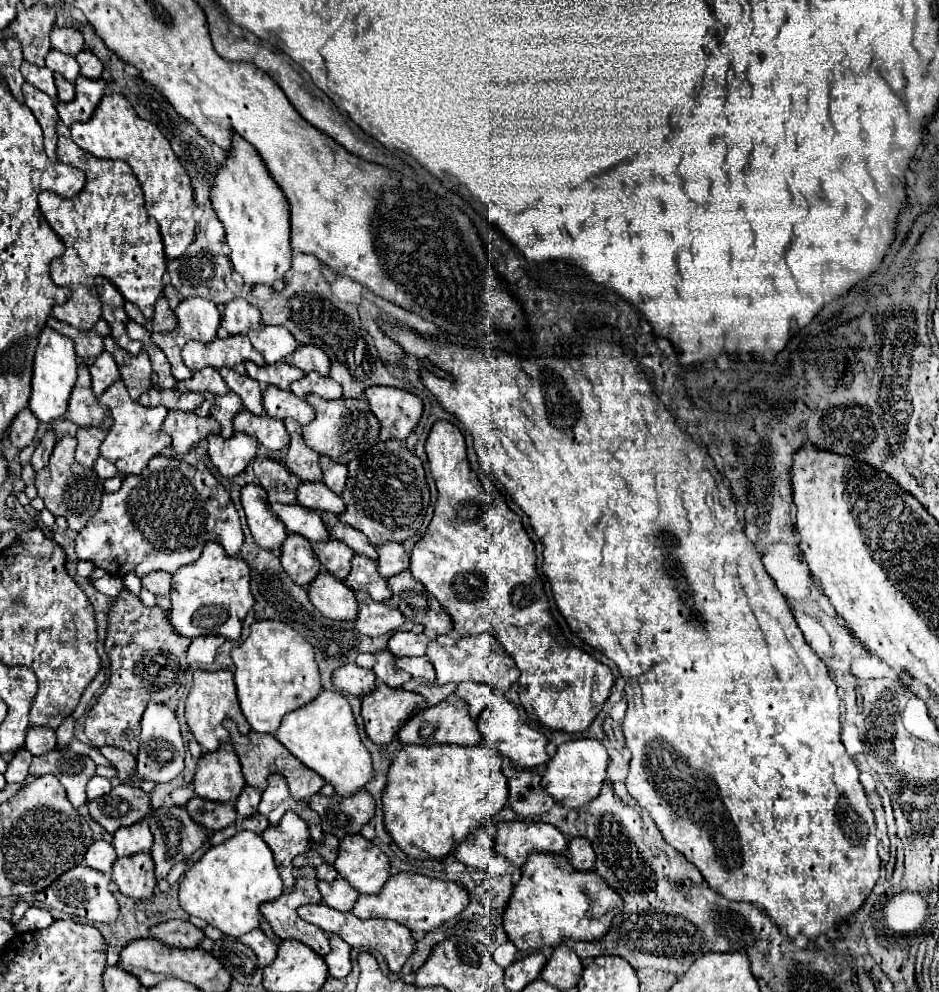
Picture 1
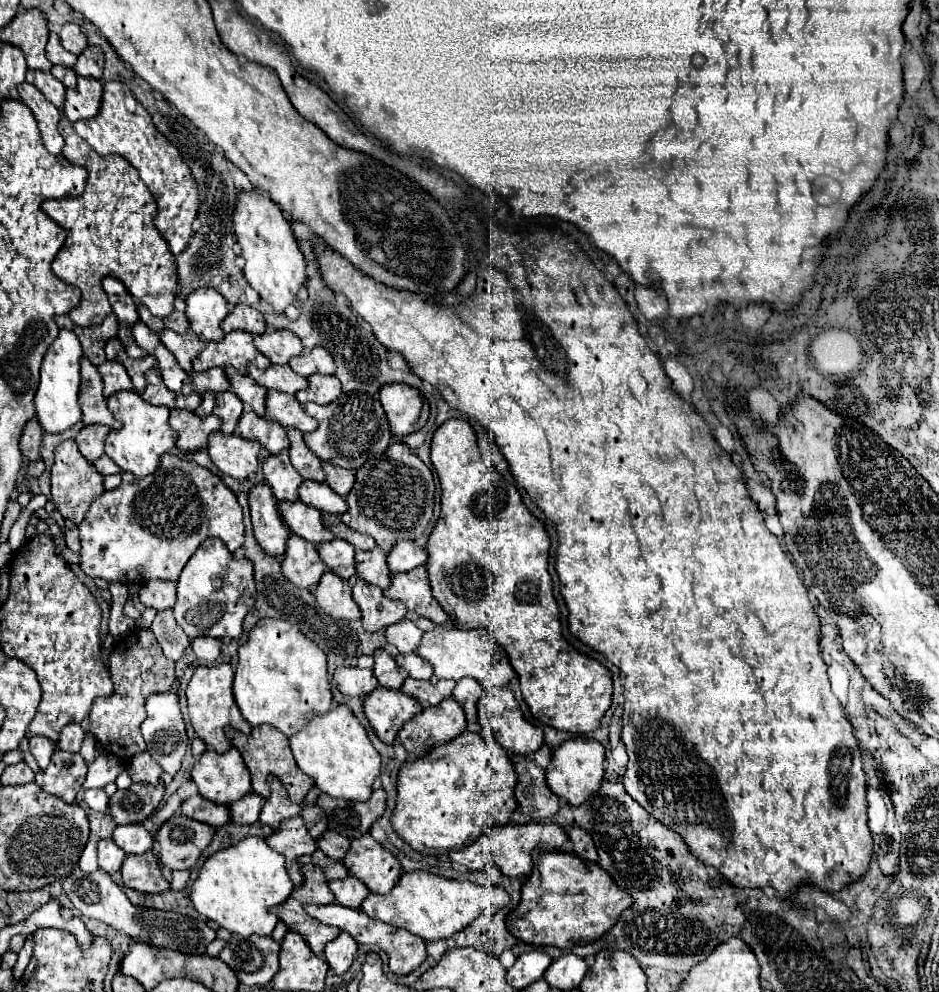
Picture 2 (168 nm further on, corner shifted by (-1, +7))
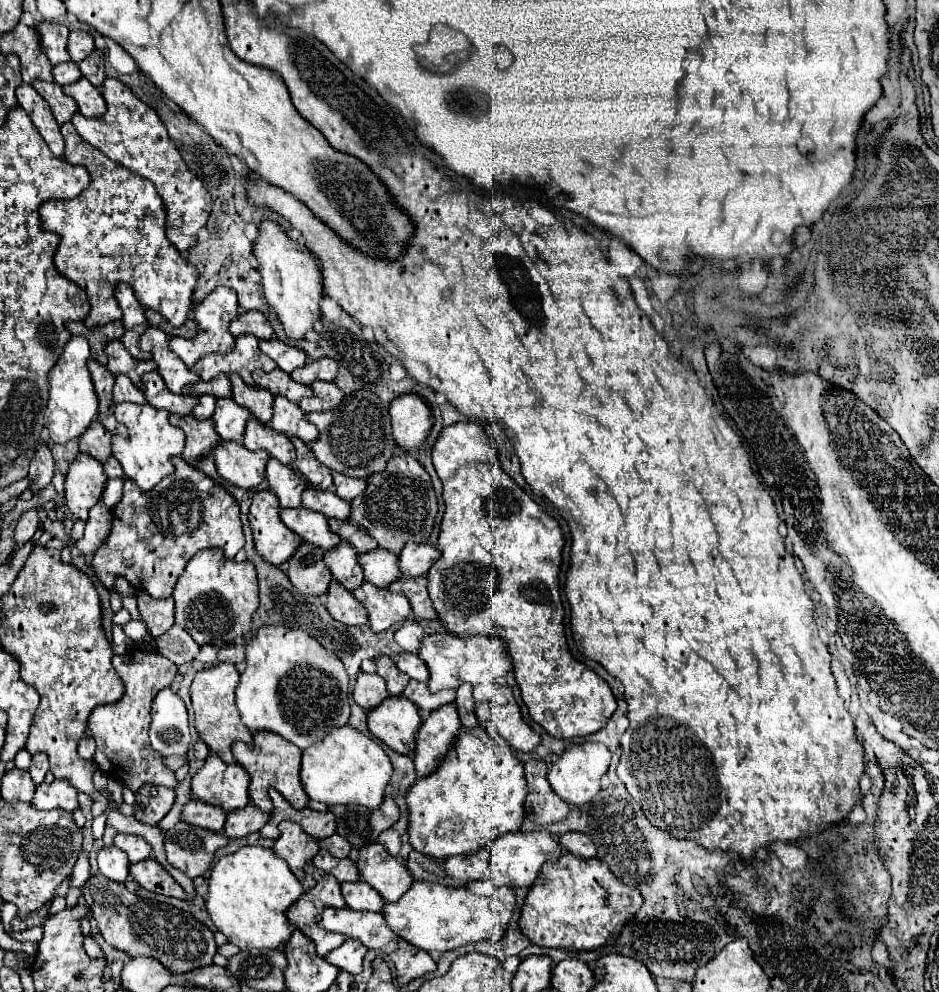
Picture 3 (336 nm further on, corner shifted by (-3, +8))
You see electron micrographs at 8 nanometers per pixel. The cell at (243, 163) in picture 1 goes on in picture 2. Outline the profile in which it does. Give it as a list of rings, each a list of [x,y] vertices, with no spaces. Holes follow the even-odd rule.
[[[257,191],[241,193],[237,195],[233,227],[241,245],[241,257],[245,259],[243,271],[249,285],[259,291],[261,299],[265,299],[277,313],[285,313],[285,309],[295,303],[299,289],[307,283],[307,275],[305,257],[299,251],[283,211],[269,197],[263,197]]]

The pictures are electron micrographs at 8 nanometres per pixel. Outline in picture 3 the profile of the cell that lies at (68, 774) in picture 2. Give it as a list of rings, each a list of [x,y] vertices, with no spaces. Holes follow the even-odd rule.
[[[53,780],[51,784],[43,782],[37,786],[35,790],[35,798],[31,800],[35,808],[39,810],[51,810],[51,808],[61,808],[67,812],[73,812],[79,802],[77,802],[77,794],[73,786],[69,786],[69,782],[63,780]]]

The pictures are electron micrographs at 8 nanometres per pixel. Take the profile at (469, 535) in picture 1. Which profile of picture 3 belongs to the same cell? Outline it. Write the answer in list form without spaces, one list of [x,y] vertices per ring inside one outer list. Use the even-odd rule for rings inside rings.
[[[457,422],[457,424],[451,424],[447,428],[441,430],[435,446],[433,446],[433,466],[443,482],[443,500],[445,500],[445,516],[441,520],[441,532],[439,532],[439,550],[441,550],[441,558],[431,566],[431,570],[427,572],[427,580],[429,580],[429,592],[431,592],[431,602],[439,614],[439,620],[441,624],[447,628],[447,632],[453,632],[453,634],[489,634],[489,636],[499,636],[501,640],[505,640],[507,648],[509,648],[509,654],[513,658],[513,672],[515,672],[515,680],[521,688],[521,694],[523,694],[523,702],[527,704],[529,708],[529,714],[531,718],[541,724],[551,736],[555,738],[575,738],[575,736],[589,736],[597,730],[601,730],[609,716],[615,712],[617,708],[617,702],[615,702],[615,696],[609,688],[609,684],[597,676],[589,666],[585,666],[583,662],[577,662],[569,648],[567,648],[567,642],[565,642],[565,630],[563,630],[563,604],[561,604],[561,598],[559,598],[559,564],[561,564],[561,550],[563,550],[563,534],[561,534],[561,528],[559,524],[539,506],[535,504],[503,470],[501,470],[501,464],[499,464],[499,458],[497,458],[497,450],[495,450],[495,444],[493,440],[485,434],[485,430],[475,424],[475,422]]]

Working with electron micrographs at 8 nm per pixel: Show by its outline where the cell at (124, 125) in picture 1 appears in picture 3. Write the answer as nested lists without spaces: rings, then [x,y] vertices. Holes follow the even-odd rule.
[[[107,78],[103,82],[103,98],[107,102],[107,112],[101,118],[85,118],[81,114],[75,114],[71,118],[75,130],[85,142],[99,148],[105,156],[155,184],[167,210],[167,238],[179,252],[189,250],[197,242],[197,230],[207,224],[207,216],[211,212],[211,194],[205,190],[203,182],[187,168],[177,146],[167,136],[163,122],[151,106],[143,104],[117,78]]]

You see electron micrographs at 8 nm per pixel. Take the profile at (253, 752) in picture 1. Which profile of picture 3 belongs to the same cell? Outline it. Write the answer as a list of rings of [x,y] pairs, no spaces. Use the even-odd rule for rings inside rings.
[[[255,732],[253,734],[253,746],[247,746],[243,742],[233,742],[233,756],[235,760],[247,770],[247,774],[251,776],[251,784],[249,784],[249,796],[251,800],[265,812],[271,812],[271,798],[267,794],[269,788],[279,790],[285,800],[301,810],[307,806],[309,798],[301,786],[301,778],[299,778],[299,768],[301,768],[301,750],[287,742],[285,738],[279,738],[279,734],[271,734],[271,732]]]

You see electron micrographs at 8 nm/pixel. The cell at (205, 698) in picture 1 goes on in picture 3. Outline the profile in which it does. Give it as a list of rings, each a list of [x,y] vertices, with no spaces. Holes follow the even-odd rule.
[[[217,664],[213,668],[199,670],[193,678],[191,688],[189,688],[193,710],[195,710],[195,728],[197,728],[199,736],[203,738],[203,742],[213,752],[217,752],[227,764],[235,762],[233,752],[231,752],[233,742],[237,742],[237,740],[241,740],[245,744],[253,742],[251,730],[241,722],[239,710],[235,706],[237,682],[239,682],[239,672],[237,672],[235,664]]]

